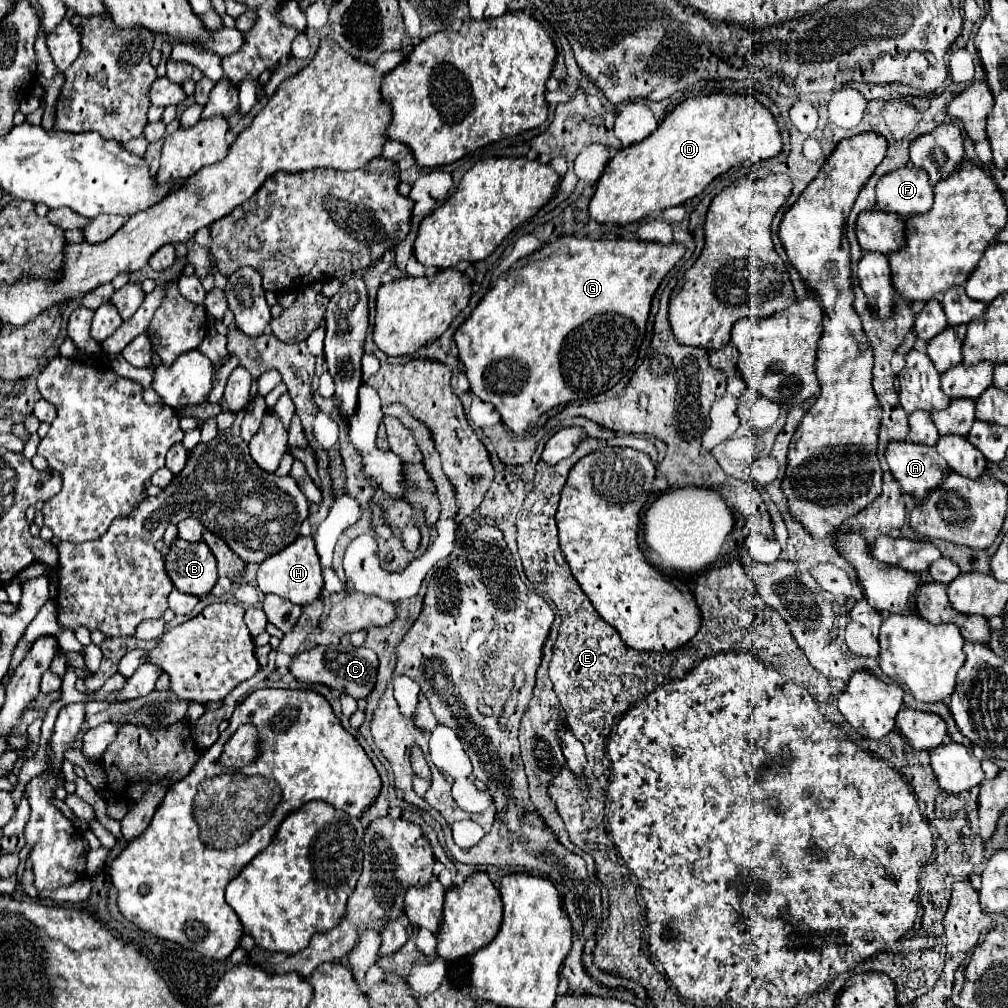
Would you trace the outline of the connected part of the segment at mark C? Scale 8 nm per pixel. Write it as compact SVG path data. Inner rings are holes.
M315 646L311 650L305 650L297 656L293 656L291 666L289 666L291 674L297 680L325 684L331 690L353 696L355 700L367 698L373 692L375 680L377 680L377 668L379 668L377 654L365 646L357 646L357 648L343 646L343 652L341 652L341 646Z

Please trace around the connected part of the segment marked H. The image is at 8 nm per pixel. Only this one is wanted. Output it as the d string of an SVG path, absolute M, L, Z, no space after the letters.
M301 536L295 540L295 544L287 546L287 550L281 550L281 552L269 556L267 560L263 560L257 570L257 586L263 594L283 596L297 606L307 606L313 600L317 600L323 590L323 576L321 576L319 556L315 554L313 538Z

